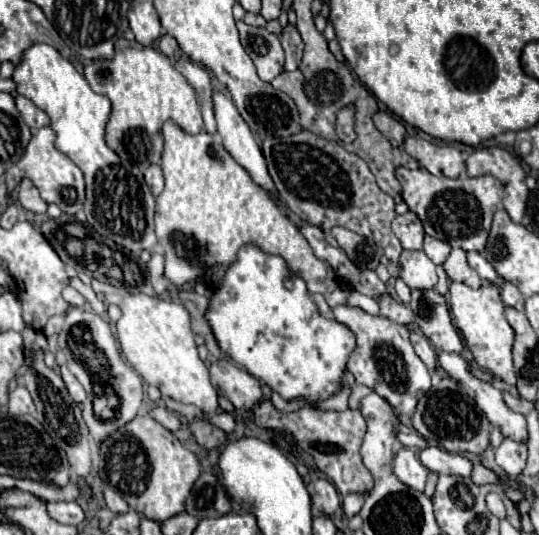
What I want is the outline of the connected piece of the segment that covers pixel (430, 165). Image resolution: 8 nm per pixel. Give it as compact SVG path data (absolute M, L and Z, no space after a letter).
M408 136L404 140L404 150L434 176L458 178L460 172L466 168L462 152L454 146L436 146L424 138Z

